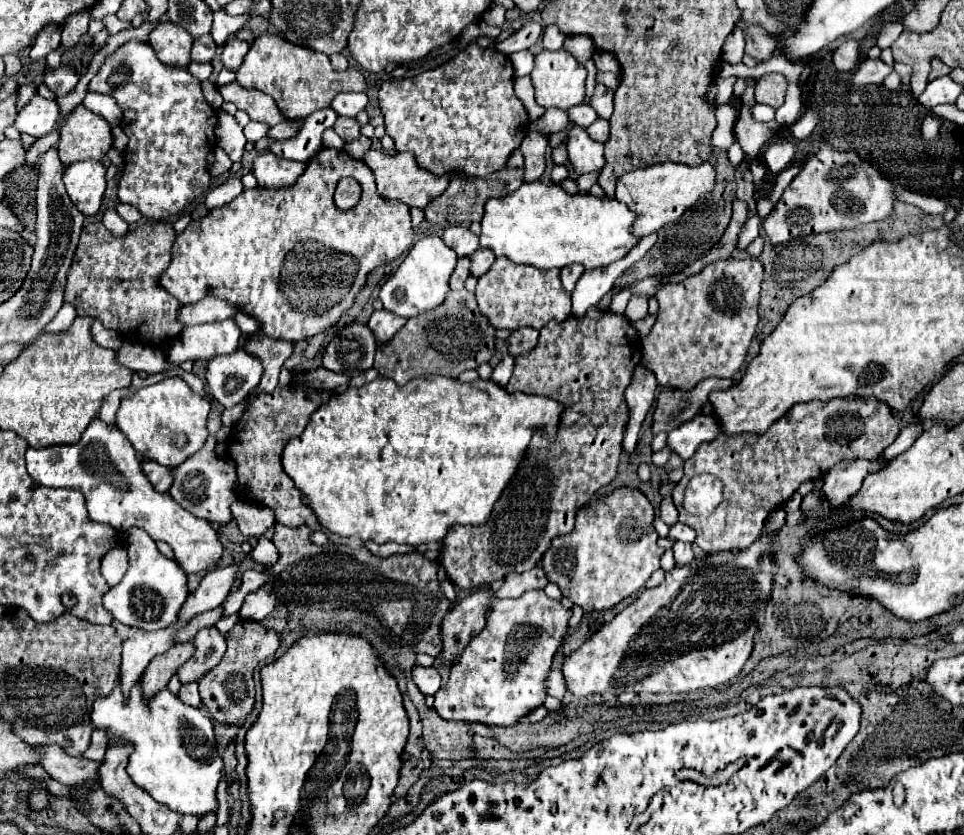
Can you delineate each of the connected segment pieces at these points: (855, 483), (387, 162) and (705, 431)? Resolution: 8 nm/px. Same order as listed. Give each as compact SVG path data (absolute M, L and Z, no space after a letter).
M853 459L853 461L839 461L827 475L823 475L823 487L821 487L821 497L831 505L839 507L847 503L859 489L863 479L869 473L875 473L881 469L885 463L879 459L865 461L865 459Z
M367 151L365 159L363 159L375 173L375 179L377 179L377 193L385 199L391 199L391 201L401 201L409 207L425 207L431 199L439 197L445 189L447 189L447 183L449 183L449 175L443 175L443 177L435 177L431 175L429 171L423 171L419 169L419 165L415 163L415 157L411 153L395 153L395 155L389 155L389 153L383 153L383 151Z
M695 415L695 419L679 425L675 431L667 433L667 447L671 451L675 451L683 461L687 461L701 443L711 441L719 433L721 433L721 427L715 417Z

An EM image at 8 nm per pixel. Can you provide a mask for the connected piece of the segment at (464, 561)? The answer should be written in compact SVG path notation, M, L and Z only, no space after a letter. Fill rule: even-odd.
M591 307L585 317L571 315L563 323L547 323L547 327L541 329L537 345L527 355L515 357L515 371L505 389L511 393L521 391L531 395L545 395L563 403L565 409L561 415L559 431L555 439L547 439L543 431L535 433L535 439L531 439L531 451L527 451L527 459L519 463L515 479L511 479L507 491L503 491L503 497L499 497L499 503L495 503L491 519L487 519L487 523L471 527L471 531L453 527L451 535L443 539L439 565L445 569L449 581L453 581L461 589L473 589L491 585L493 581L503 579L509 573L529 571L541 561L553 537L573 531L577 507L589 503L589 499L603 485L609 485L617 473L619 455L623 451L621 443L629 421L625 389L631 383L639 359L641 337L635 331L633 323L627 321L625 315L601 311L599 307Z

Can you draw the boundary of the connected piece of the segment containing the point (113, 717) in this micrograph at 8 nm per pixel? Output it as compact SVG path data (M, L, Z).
M117 685L111 695L95 699L91 721L95 729L105 729L109 739L125 737L135 743L127 773L133 783L143 787L157 803L163 803L181 815L195 815L197 819L203 819L209 813L217 815L217 785L223 779L225 763L217 757L213 723L201 709L185 705L171 695L169 689L163 689L151 703L145 703L141 685L133 687L131 697L125 701Z

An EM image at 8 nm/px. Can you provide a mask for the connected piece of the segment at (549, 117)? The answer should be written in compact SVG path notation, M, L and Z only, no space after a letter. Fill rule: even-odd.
M547 109L543 119L537 121L537 123L531 123L529 129L537 131L537 133L549 133L549 135L553 135L553 133L565 129L567 121L569 121L569 117L567 117L565 111L561 111L561 109Z

